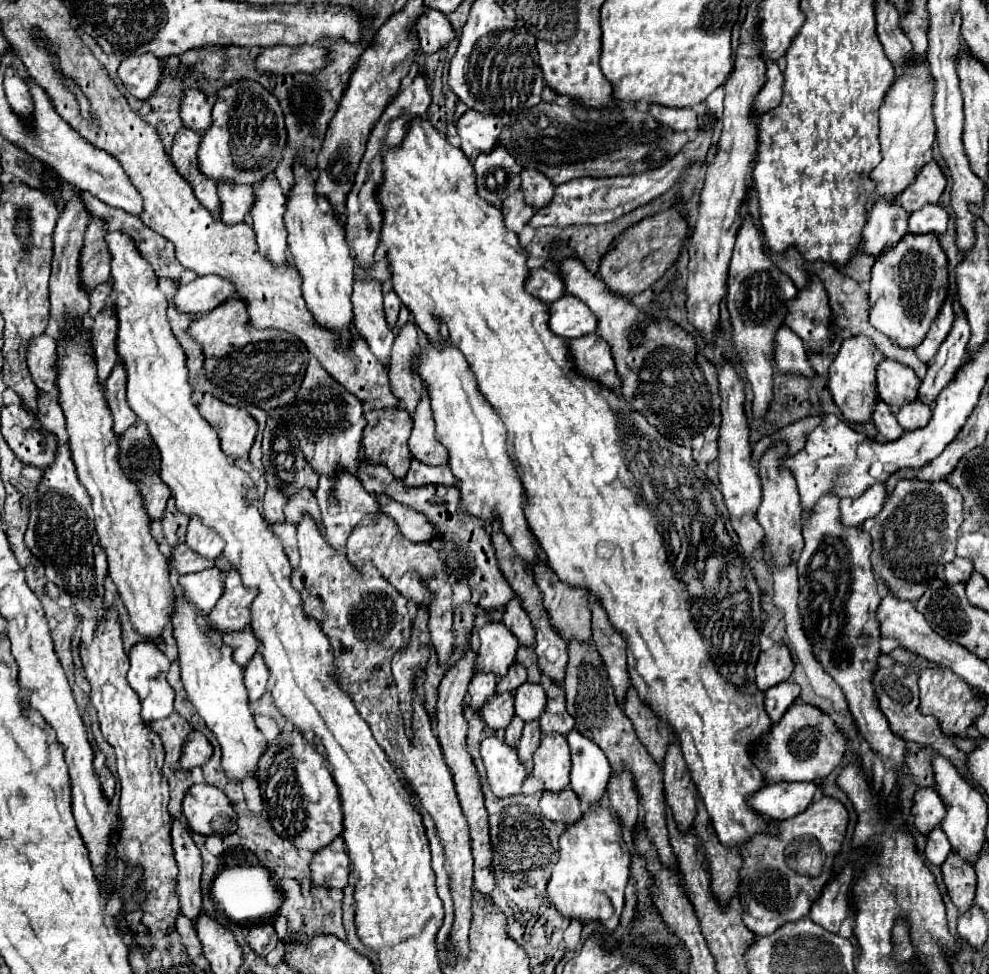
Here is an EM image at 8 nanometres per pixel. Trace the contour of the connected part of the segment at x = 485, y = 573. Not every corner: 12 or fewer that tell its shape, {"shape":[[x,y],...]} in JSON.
{"shape":[[358,462],[370,494],[422,512],[442,530],[442,558],[484,610],[514,592],[490,532],[460,510],[458,486],[406,486],[380,462]]}

